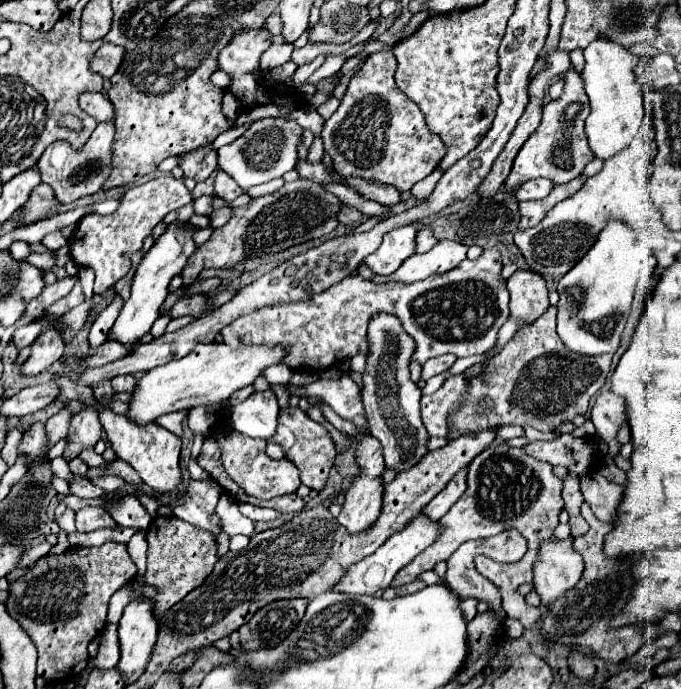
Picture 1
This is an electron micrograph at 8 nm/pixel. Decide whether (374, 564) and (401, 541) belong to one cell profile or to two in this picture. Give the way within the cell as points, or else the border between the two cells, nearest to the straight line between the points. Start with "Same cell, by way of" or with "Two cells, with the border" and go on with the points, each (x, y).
Same cell, by way of (390, 555)

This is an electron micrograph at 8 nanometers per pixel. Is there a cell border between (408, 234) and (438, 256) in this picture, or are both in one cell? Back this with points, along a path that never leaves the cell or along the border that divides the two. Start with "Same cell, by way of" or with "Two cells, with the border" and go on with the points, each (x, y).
Two cells, with the border (376, 274), (382, 276), (391, 275), (407, 257), (416, 253)

